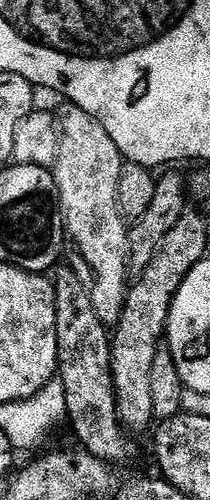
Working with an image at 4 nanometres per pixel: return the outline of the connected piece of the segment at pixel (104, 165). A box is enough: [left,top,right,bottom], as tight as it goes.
[53,105,129,325]

